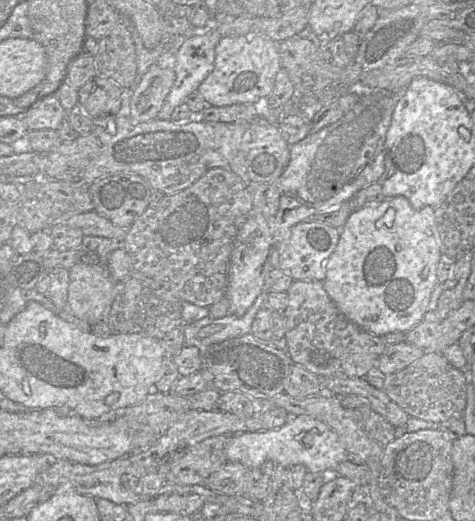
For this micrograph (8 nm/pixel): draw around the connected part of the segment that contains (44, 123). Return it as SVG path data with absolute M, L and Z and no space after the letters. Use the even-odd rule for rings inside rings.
M55 95L37 101L19 115L18 119L24 121L29 131L38 129L58 130L63 120L67 119L67 115L68 111Z

